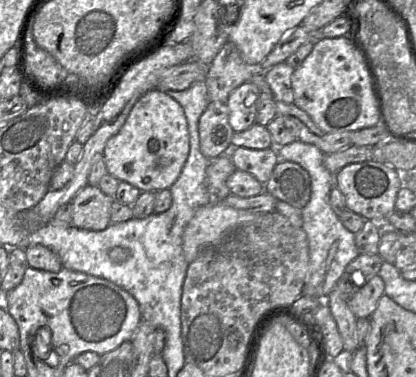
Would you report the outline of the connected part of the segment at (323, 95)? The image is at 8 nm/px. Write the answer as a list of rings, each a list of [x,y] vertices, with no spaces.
[[[345,35],[316,39],[311,52],[294,69],[291,86],[294,94],[293,104],[306,112],[324,133],[355,131],[377,125],[378,113],[366,67],[360,53]]]

